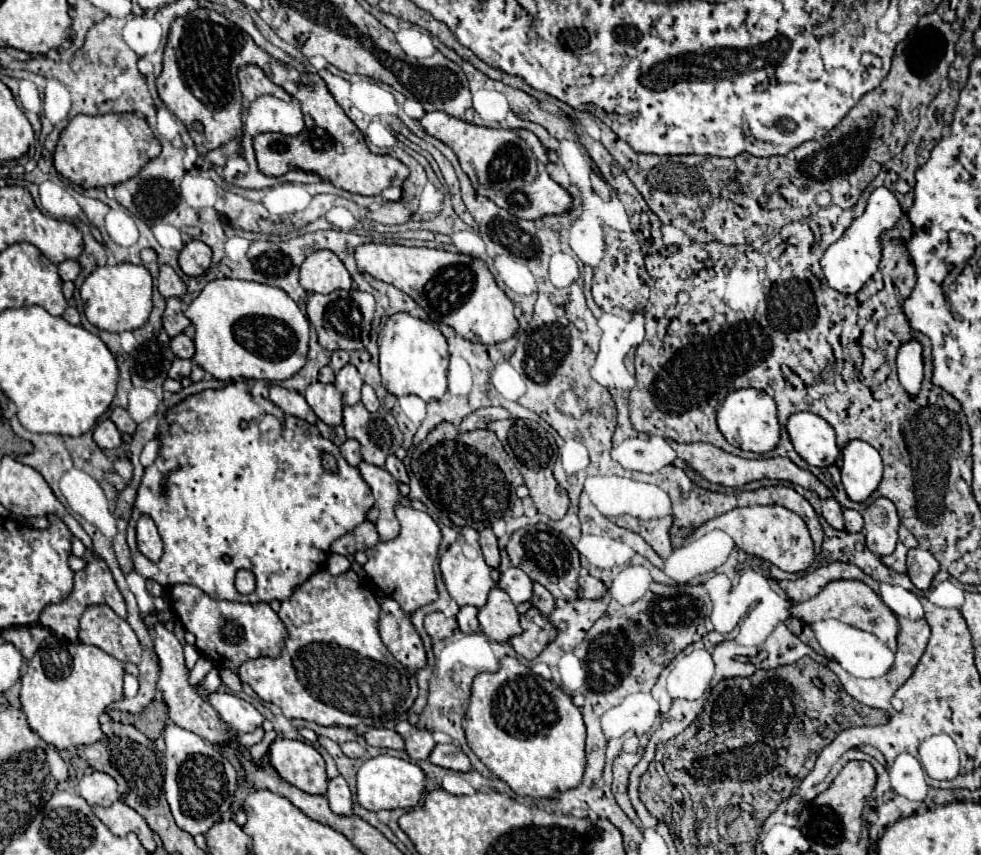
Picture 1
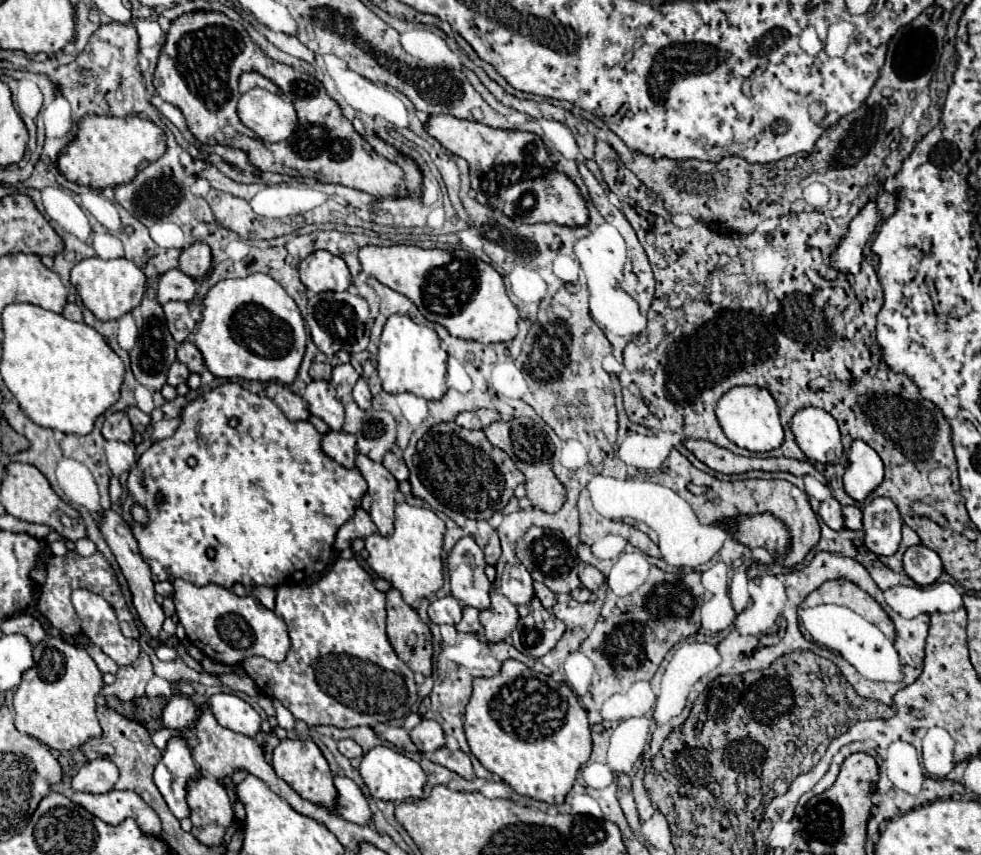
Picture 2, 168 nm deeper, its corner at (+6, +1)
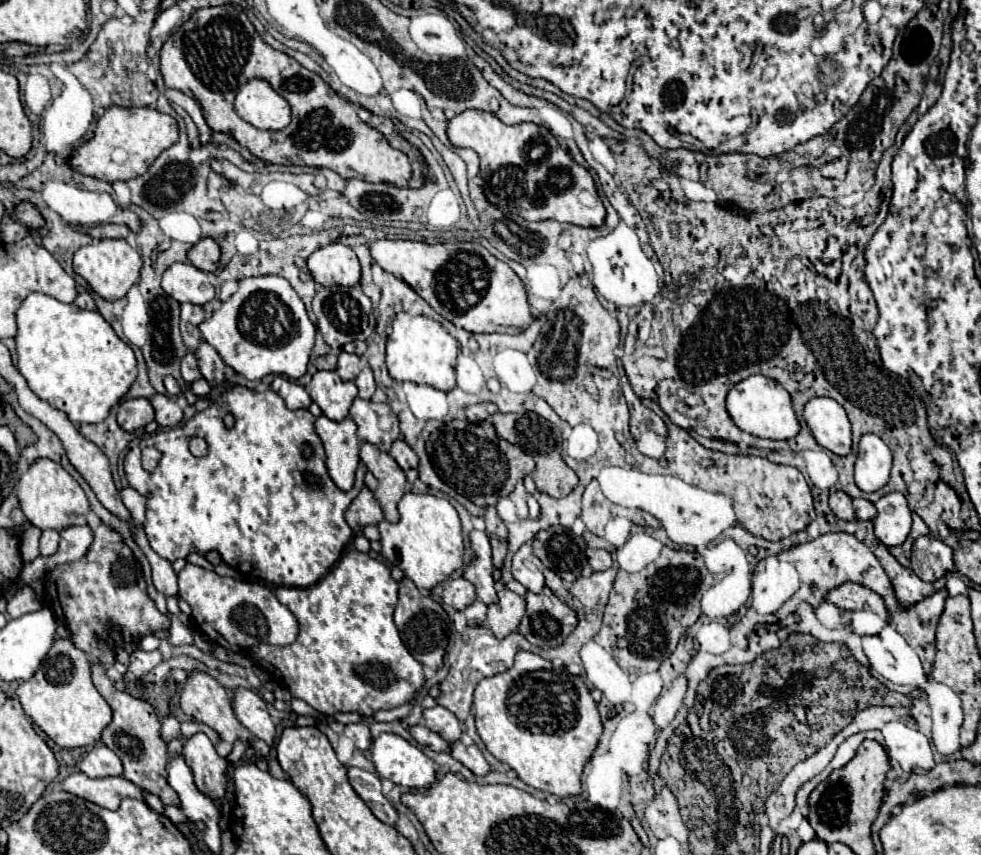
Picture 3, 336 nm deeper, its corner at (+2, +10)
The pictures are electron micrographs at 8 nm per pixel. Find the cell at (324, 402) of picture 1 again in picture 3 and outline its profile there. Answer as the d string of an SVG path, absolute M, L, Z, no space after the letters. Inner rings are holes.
M316 372L306 390L310 398L320 406L324 416L336 422L348 418L352 400L358 394L354 382L342 382L336 372Z

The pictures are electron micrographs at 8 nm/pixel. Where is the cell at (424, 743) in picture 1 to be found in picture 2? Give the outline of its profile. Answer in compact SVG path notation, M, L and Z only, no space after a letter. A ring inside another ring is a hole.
M422 719L412 731L410 731L410 737L412 741L418 745L420 753L424 755L430 755L434 753L436 749L444 747L446 745L446 737L444 737L444 731L440 727L440 723L432 721L432 719Z

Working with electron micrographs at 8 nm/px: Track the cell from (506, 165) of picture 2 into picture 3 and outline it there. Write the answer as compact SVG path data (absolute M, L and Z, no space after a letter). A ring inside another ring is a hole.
M464 110L462 114L456 114L452 120L448 120L446 134L454 146L472 148L480 156L480 178L484 180L482 186L486 190L484 194L502 212L512 212L532 222L548 220L548 218L576 226L600 226L604 222L606 210L602 200L598 198L592 176L588 174L586 168L576 164L566 150L556 146L556 138L548 128L538 124L506 126L492 112Z

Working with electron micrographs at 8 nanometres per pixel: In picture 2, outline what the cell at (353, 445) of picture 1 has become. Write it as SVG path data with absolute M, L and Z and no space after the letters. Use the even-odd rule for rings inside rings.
M328 431L324 437L322 437L322 443L320 443L320 449L332 459L336 461L338 465L346 467L346 469L352 469L354 467L354 459L356 459L356 439L354 435L350 433L336 433L336 431Z

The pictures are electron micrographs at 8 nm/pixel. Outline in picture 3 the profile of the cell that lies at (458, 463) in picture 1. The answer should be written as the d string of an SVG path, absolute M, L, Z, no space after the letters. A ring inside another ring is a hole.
M466 418L452 420L430 434L426 452L440 480L482 508L496 506L502 496L514 490L518 480L534 470L534 460L518 446L500 438L490 422L472 424Z

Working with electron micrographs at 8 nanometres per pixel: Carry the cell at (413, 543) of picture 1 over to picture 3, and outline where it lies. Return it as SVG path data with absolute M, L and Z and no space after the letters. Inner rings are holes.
M406 492L398 502L400 520L396 524L382 520L380 530L380 554L394 566L398 566L406 578L410 578L420 592L432 590L436 584L444 582L454 570L462 566L462 530L460 518L454 506L446 498L436 498L432 494Z

